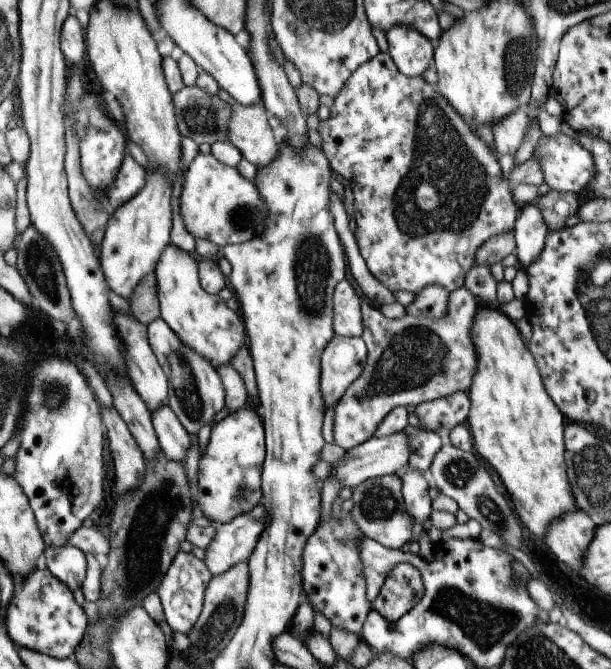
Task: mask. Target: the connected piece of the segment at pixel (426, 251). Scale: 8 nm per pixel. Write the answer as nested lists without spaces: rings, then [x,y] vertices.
[[[377,53],[367,62],[360,64],[347,78],[341,90],[333,96],[332,105],[328,108],[328,118],[318,122],[316,130],[321,137],[320,149],[329,161],[329,166],[349,182],[349,190],[353,196],[353,220],[355,222],[354,239],[356,240],[359,254],[364,260],[367,270],[381,284],[391,292],[407,290],[413,295],[428,284],[438,284],[450,293],[463,284],[465,272],[469,270],[474,259],[474,252],[490,236],[509,233],[513,230],[518,208],[514,205],[509,192],[509,184],[501,175],[498,157],[491,148],[464,123],[462,116],[446,101],[446,98],[435,92],[429,83],[425,83],[421,76],[406,77],[400,73],[388,53]]]

